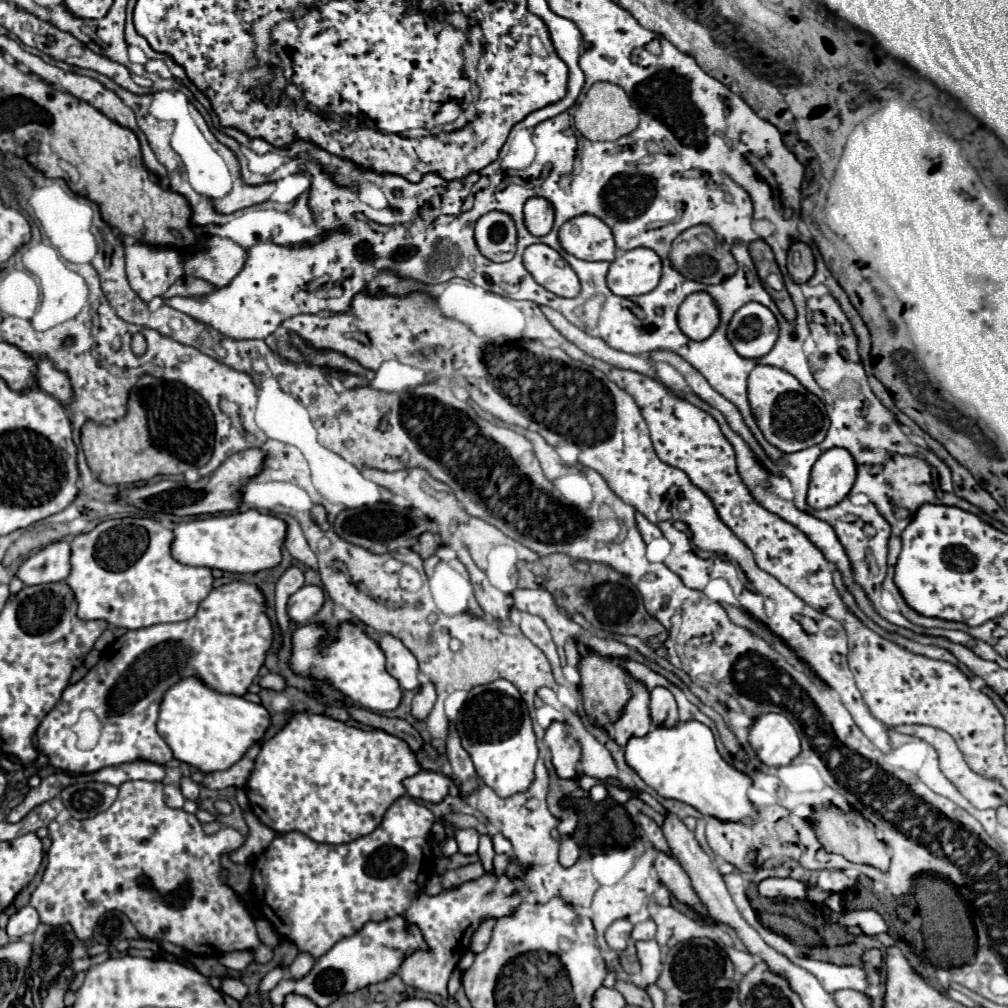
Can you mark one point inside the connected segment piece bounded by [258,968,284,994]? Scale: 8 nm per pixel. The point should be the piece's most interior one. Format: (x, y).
(273, 977)

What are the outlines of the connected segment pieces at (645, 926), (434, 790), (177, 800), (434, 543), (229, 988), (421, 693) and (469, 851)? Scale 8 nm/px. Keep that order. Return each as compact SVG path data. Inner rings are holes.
M646 920L646 922L640 922L634 926L632 930L632 938L634 940L652 940L656 934L656 924L654 920Z
M420 770L418 774L404 778L402 784L408 796L420 798L432 804L440 804L450 790L450 778L432 770Z
M164 786L164 800L170 808L182 808L184 796L178 786Z
M424 532L424 534L418 536L418 544L420 544L418 554L420 554L422 558L428 558L428 556L432 556L434 550L440 546L440 540L438 540L438 536L432 534L432 532Z
M226 978L222 980L222 992L228 994L230 998L242 1002L246 998L246 985L240 980L234 980L234 978Z
M422 684L420 690L416 692L414 700L412 700L412 716L414 720L426 720L432 706L436 702L436 692L434 692L434 686L432 684Z
M474 828L468 830L458 830L456 832L456 842L462 854L466 856L474 856L478 852L478 844L480 844L480 834Z

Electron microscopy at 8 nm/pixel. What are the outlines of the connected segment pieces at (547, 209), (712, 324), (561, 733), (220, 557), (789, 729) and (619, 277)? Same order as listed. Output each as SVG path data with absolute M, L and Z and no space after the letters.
M530 198L524 204L524 224L532 236L546 236L552 230L554 208L544 198Z
M706 292L690 294L678 308L678 326L690 340L706 340L716 330L718 322L718 308Z
M552 722L546 728L544 742L552 752L552 764L560 778L576 776L576 762L580 760L580 744L572 738L568 724Z
M246 510L236 514L224 514L214 518L198 518L180 522L174 528L172 556L188 566L218 568L234 574L250 574L260 570L276 568L282 562L282 548L286 540L286 522L272 516L260 514L258 510Z
M784 714L756 718L748 736L756 756L766 766L790 764L800 754L800 738Z
M634 248L620 252L610 264L606 282L612 294L630 298L648 294L658 286L662 262L654 250Z

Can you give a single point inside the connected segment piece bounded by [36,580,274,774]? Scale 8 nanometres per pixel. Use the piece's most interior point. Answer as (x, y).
(225, 644)

